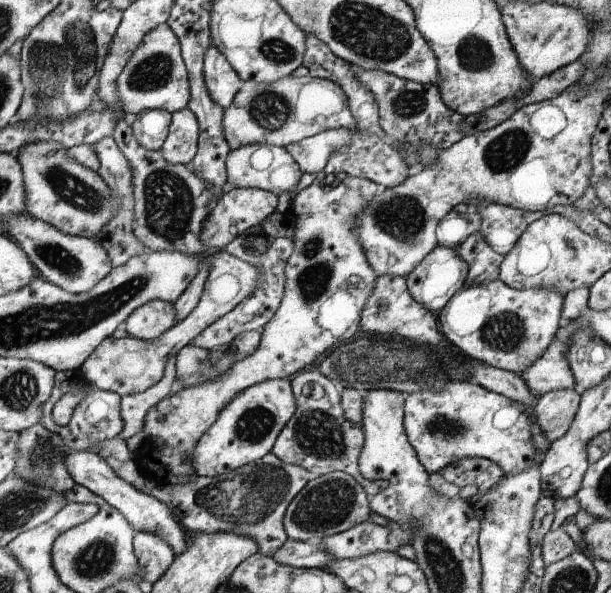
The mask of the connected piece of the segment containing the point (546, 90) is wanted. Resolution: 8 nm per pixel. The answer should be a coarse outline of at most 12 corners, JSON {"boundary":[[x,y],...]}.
{"boundary":[[574,60],[535,80],[528,103],[556,97],[575,84],[584,63]]}

